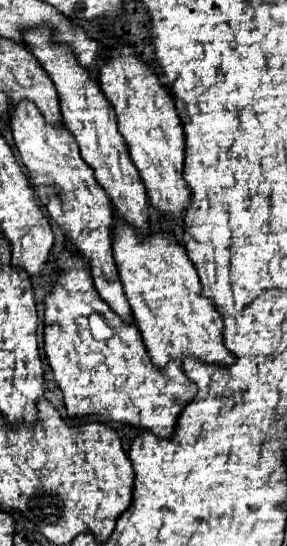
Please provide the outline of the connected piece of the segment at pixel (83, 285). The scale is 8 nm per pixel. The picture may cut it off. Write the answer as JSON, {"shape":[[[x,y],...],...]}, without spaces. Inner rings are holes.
{"shape":[[[65,248],[59,258],[57,258],[57,272],[59,278],[53,284],[51,292],[45,296],[45,354],[49,360],[49,366],[53,368],[55,380],[63,392],[63,400],[67,406],[67,414],[71,420],[83,420],[89,416],[99,416],[103,420],[111,422],[121,422],[121,424],[133,424],[137,428],[151,430],[153,434],[161,438],[169,438],[175,430],[175,422],[181,414],[181,410],[191,402],[195,394],[195,384],[185,376],[183,368],[175,362],[169,362],[163,370],[157,370],[153,362],[149,362],[149,354],[143,346],[141,334],[135,326],[135,322],[125,322],[119,314],[115,314],[105,300],[97,294],[91,272],[89,272],[89,262],[79,256],[77,250]],[[97,312],[113,332],[113,336],[105,342],[97,342],[91,332],[89,332],[89,314]]]}

